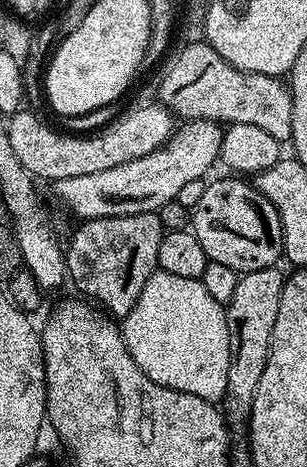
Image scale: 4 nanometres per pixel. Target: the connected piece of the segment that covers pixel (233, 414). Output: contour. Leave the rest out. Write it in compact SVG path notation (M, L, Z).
M281 267L252 270L239 275L236 291L232 294L232 302L225 304L228 330L231 338L231 365L228 367L227 392L224 399L224 415L231 425L245 425L250 418L250 407L256 394L256 385L260 383L260 374L264 374L264 366L270 353L270 331L276 326L276 310L280 310L280 294L284 283L284 272Z

